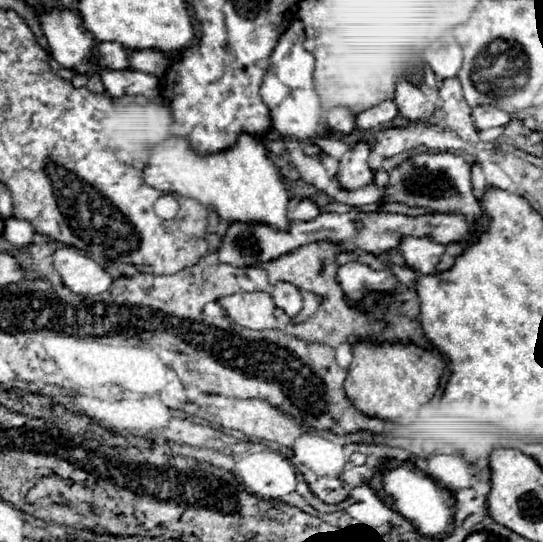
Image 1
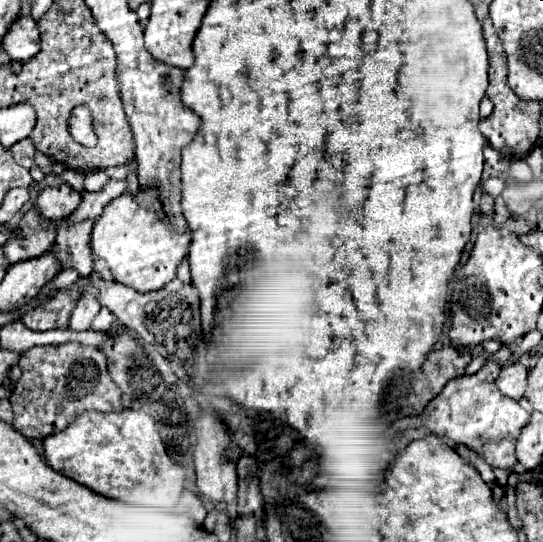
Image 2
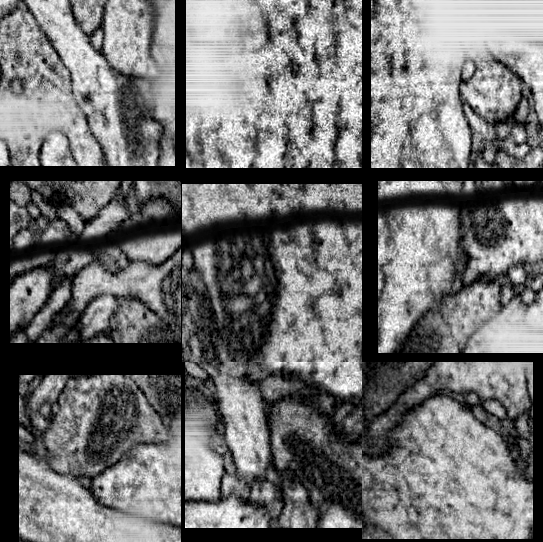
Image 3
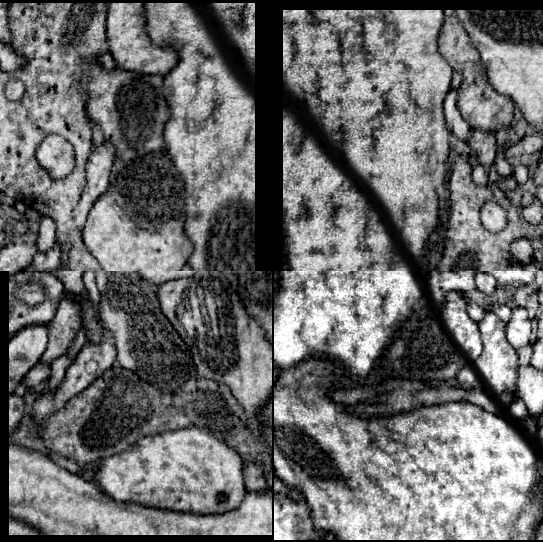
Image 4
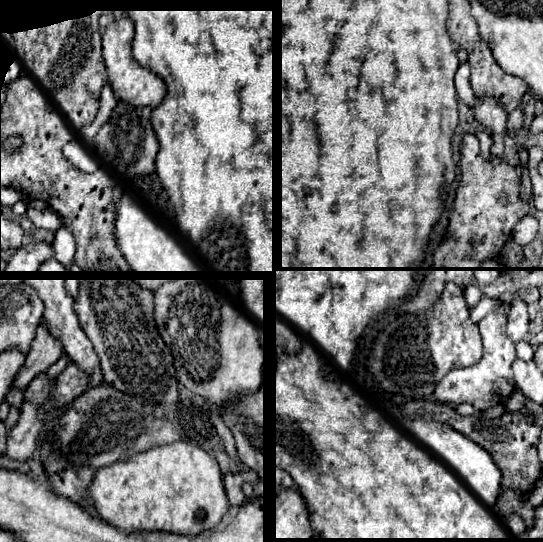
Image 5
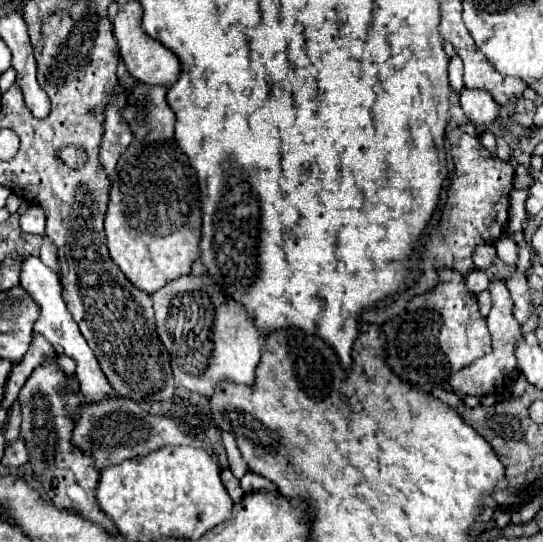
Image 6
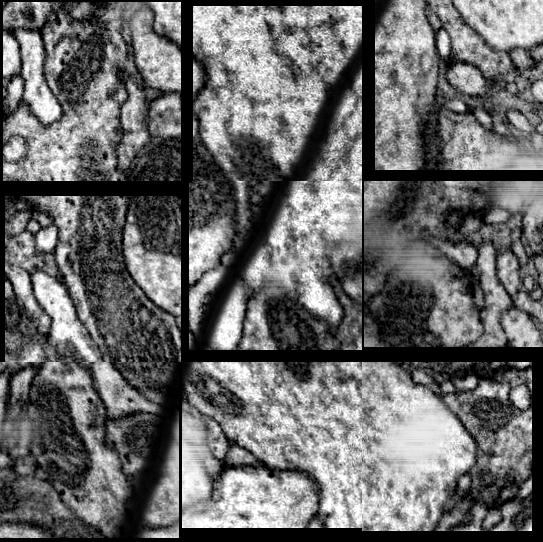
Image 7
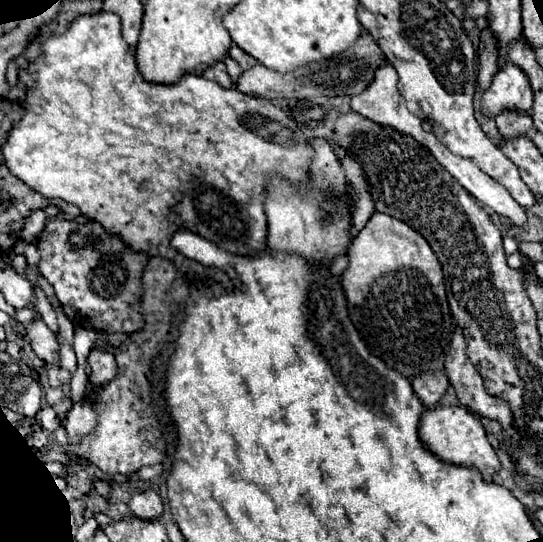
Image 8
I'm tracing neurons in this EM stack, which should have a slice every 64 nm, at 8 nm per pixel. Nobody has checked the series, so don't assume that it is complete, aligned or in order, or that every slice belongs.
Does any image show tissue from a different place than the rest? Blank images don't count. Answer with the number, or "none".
1

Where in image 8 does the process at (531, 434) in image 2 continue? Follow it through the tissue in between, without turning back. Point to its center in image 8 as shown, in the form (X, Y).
(16, 291)

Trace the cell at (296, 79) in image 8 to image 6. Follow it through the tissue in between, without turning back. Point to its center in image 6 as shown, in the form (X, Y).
(115, 430)

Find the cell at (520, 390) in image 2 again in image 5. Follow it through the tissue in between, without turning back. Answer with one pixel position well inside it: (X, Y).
(519, 322)

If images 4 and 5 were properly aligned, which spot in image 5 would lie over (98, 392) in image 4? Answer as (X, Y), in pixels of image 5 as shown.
(82, 405)

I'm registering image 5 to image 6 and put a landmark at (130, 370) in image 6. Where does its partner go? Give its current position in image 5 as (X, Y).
(133, 368)

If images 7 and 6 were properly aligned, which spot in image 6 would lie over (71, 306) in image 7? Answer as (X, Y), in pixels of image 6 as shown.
(57, 287)

